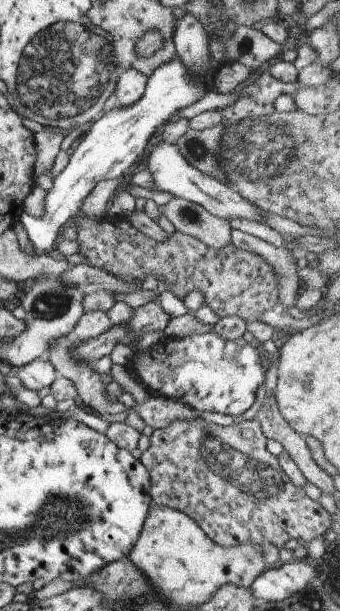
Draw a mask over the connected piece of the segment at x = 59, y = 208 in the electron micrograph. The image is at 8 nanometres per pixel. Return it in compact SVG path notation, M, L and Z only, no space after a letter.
M174 55L172 61L158 65L147 77L144 93L136 103L128 107L112 107L100 119L88 125L82 140L68 157L66 167L51 179L52 187L47 190L44 199L44 213L40 217L30 217L23 211L17 219L26 232L32 251L38 254L53 253L61 228L74 220L82 199L98 181L124 175L124 171L149 147L147 142L158 128L179 110L200 100L206 93L202 79L192 79L180 59Z

